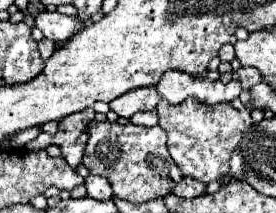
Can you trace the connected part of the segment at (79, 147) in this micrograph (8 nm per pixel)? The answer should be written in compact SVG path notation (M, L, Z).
M87 108L59 122L59 132L53 138L53 144L61 146L63 158L71 168L77 168L83 160L83 150L87 146L87 126L93 118L95 118L95 110Z

